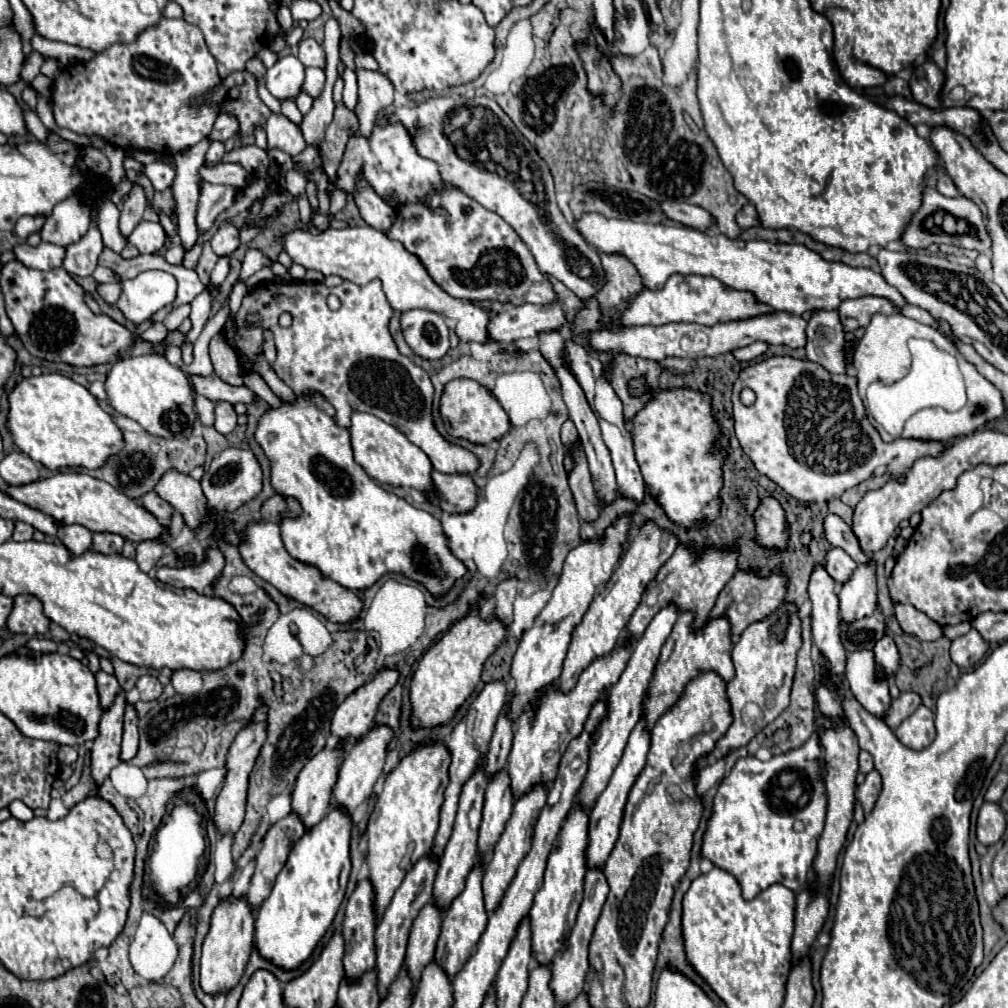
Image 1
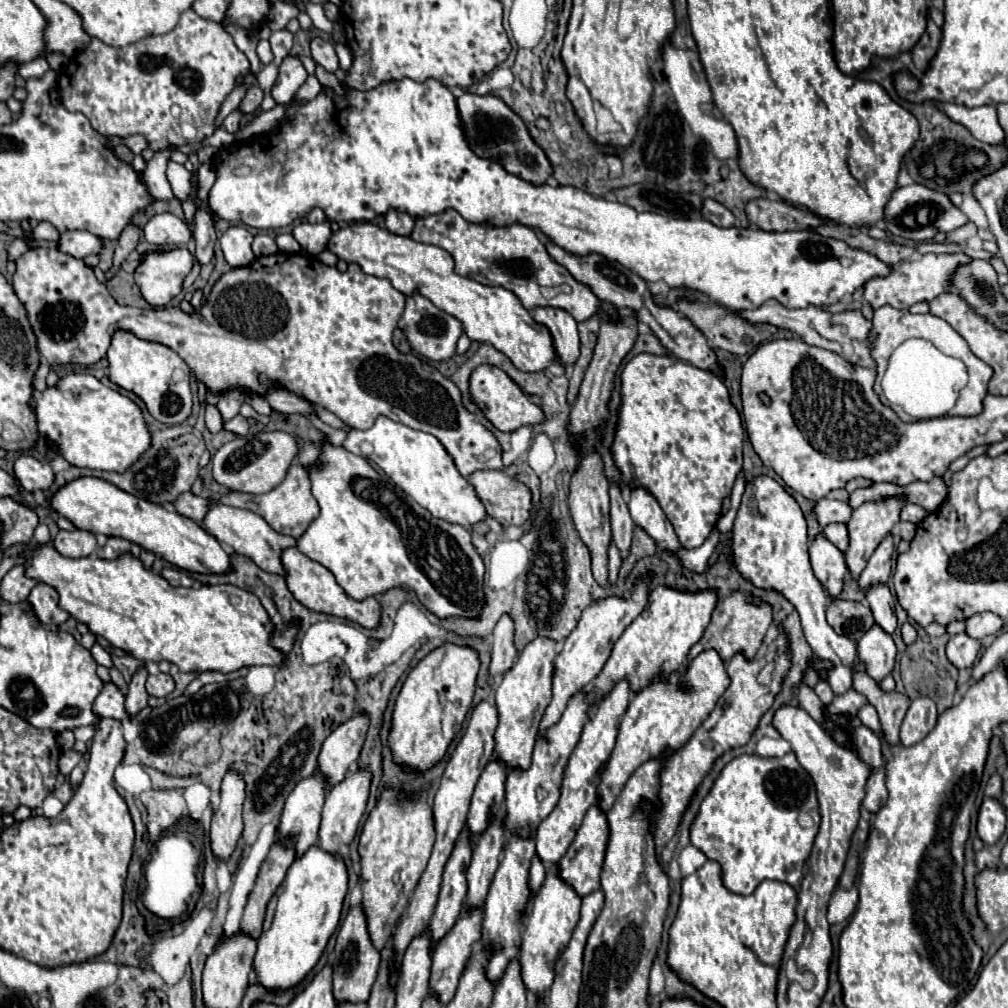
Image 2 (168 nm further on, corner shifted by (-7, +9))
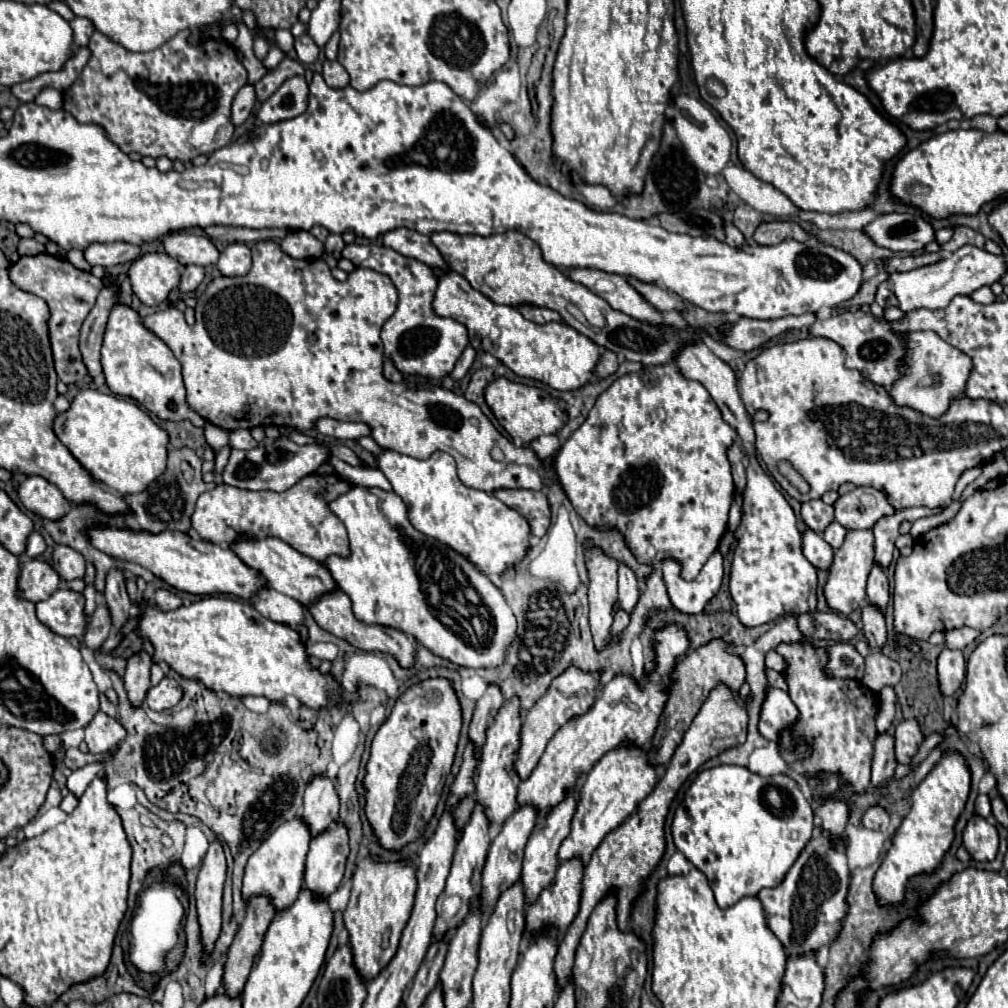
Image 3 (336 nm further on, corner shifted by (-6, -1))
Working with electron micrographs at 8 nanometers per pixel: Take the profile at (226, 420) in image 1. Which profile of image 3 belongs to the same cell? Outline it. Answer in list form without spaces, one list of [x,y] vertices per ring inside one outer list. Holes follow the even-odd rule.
[[[238,430],[238,432],[234,432],[234,436],[232,436],[232,444],[236,446],[236,448],[240,448],[240,450],[248,450],[248,448],[254,448],[256,446],[256,440],[250,436],[250,434],[246,434],[248,430]]]

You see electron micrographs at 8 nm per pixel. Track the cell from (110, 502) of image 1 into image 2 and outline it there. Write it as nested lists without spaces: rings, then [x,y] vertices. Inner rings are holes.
[[[77,478],[63,486],[51,500],[51,506],[57,514],[71,520],[77,528],[105,534],[105,536],[119,536],[129,542],[139,544],[141,548],[161,556],[165,562],[197,574],[227,574],[231,572],[231,558],[221,548],[215,536],[211,536],[201,524],[157,506],[147,500],[139,500],[113,484],[107,484],[99,478]]]

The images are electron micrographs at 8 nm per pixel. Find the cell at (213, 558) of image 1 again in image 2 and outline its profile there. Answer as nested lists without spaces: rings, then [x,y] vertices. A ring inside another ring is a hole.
[[[165,568],[163,572],[161,572],[161,576],[171,584],[171,586],[185,586],[185,588],[189,588],[191,584],[193,584],[193,580],[187,576],[187,572],[183,572],[183,570],[179,570],[179,568]]]

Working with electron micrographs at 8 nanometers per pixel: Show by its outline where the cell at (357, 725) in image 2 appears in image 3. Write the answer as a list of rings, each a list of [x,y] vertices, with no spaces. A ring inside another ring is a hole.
[[[316,774],[304,794],[302,818],[308,822],[312,836],[326,830],[334,824],[340,810],[340,796],[336,790],[336,778],[328,778],[326,774]]]

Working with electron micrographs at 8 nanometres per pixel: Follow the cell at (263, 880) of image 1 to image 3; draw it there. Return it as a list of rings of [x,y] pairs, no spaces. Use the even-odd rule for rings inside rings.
[[[252,896],[248,900],[246,918],[230,944],[224,964],[224,990],[228,996],[238,996],[244,990],[252,962],[262,948],[262,940],[276,908],[270,896]]]

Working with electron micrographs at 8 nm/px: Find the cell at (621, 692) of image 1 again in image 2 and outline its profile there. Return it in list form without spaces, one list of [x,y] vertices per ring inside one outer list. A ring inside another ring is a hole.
[[[623,680],[601,702],[601,706],[597,706],[593,710],[593,714],[589,716],[589,722],[583,726],[581,738],[565,766],[559,802],[551,810],[551,814],[541,820],[537,834],[535,834],[535,846],[537,846],[535,852],[543,864],[555,864],[561,860],[561,856],[567,852],[571,840],[575,838],[575,832],[579,830],[579,824],[583,822],[585,812],[595,804],[595,784],[599,784],[599,768],[603,768],[603,760],[607,760],[607,756],[611,754],[611,748],[615,748],[617,722],[623,716],[623,712],[627,710],[629,698],[631,698],[631,690],[629,690],[629,684]]]

